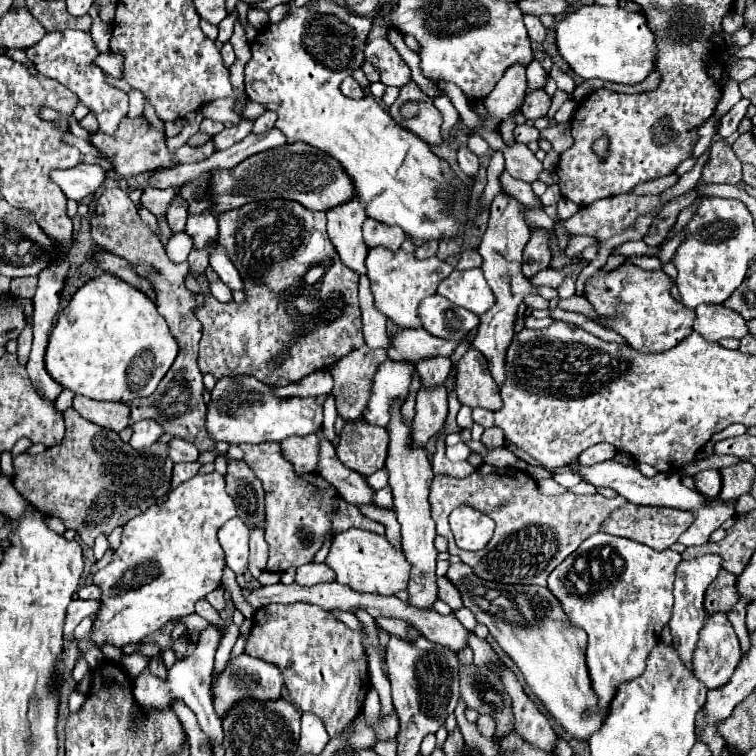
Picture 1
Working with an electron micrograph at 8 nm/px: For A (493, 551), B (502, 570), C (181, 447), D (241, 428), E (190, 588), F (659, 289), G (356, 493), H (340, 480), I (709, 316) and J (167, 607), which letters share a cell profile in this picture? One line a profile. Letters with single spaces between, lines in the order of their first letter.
A B
C
D
E J
F
G H
I

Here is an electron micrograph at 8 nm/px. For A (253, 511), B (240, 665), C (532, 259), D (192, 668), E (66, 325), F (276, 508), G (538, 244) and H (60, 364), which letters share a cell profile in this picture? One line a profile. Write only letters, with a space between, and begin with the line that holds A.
A
B
C G
D
E H
F

